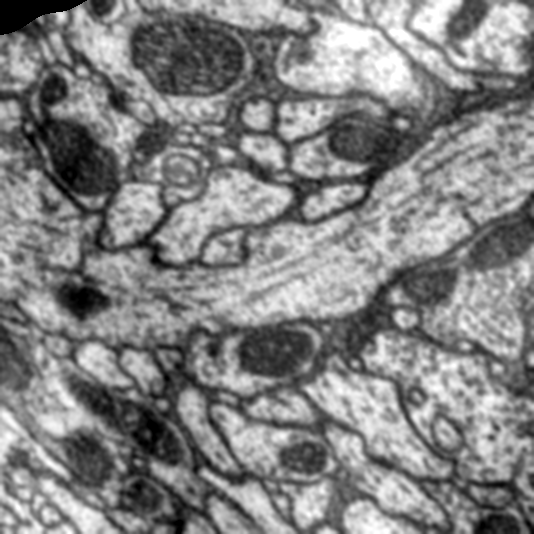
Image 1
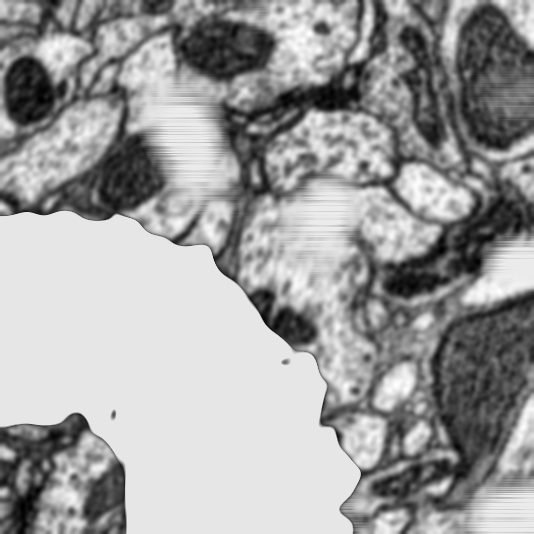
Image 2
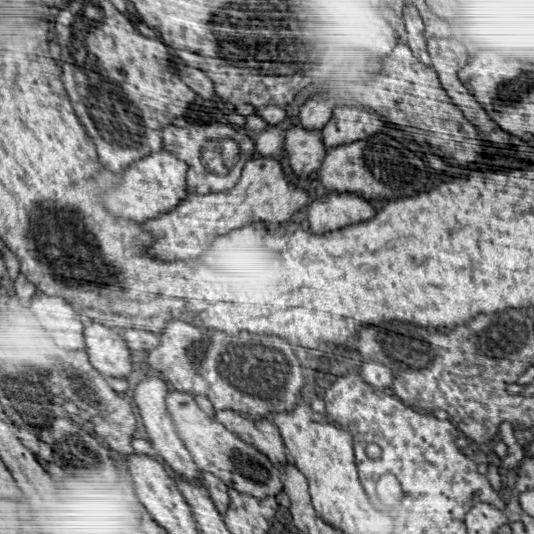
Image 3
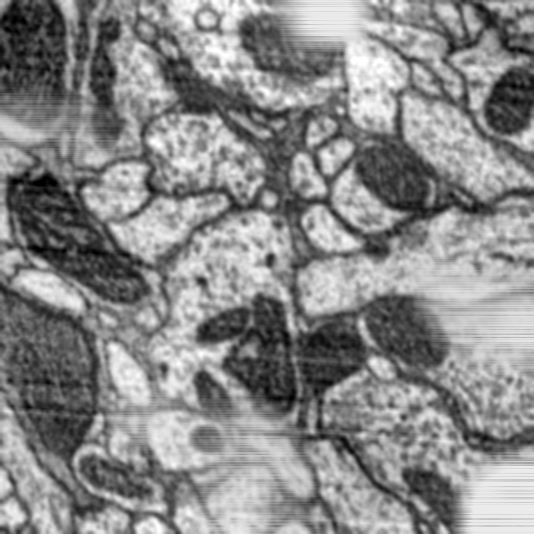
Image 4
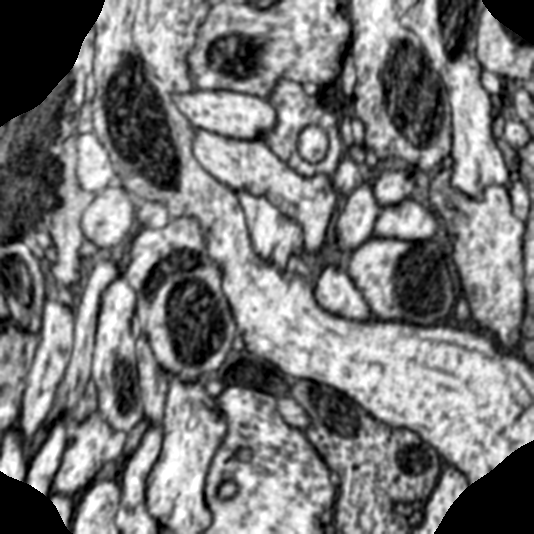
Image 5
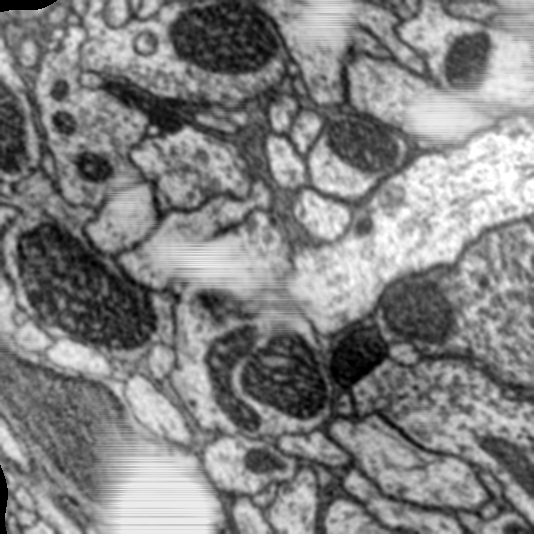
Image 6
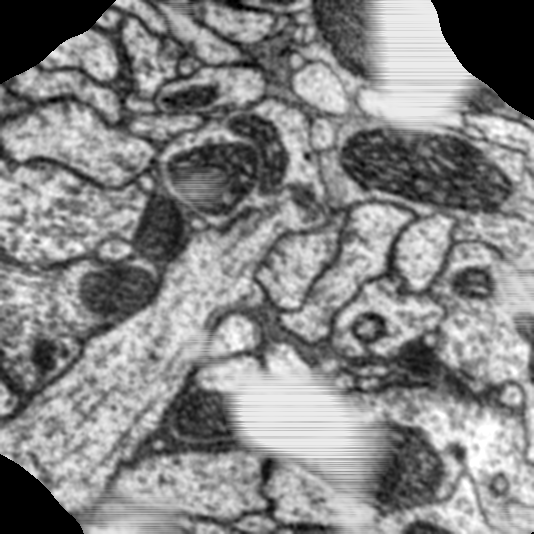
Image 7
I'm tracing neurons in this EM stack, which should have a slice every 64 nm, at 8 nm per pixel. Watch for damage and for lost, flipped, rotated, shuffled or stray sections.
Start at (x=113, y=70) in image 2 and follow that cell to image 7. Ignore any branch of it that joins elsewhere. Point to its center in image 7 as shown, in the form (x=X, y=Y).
(x=258, y=524)

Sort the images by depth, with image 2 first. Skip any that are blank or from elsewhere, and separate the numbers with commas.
2, 4, 6, 7, 5, 3, 1

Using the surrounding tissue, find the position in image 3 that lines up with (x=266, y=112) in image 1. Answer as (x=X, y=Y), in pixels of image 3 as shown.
(x=322, y=106)

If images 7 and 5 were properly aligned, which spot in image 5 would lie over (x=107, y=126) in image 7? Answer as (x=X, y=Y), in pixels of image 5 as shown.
(x=162, y=456)

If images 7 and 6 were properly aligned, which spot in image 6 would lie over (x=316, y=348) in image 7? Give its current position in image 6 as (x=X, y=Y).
(x=253, y=162)

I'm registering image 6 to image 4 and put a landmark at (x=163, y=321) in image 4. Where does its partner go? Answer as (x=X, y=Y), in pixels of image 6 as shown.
(x=175, y=352)

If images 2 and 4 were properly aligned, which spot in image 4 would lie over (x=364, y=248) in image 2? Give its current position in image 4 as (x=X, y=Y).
(x=165, y=260)

